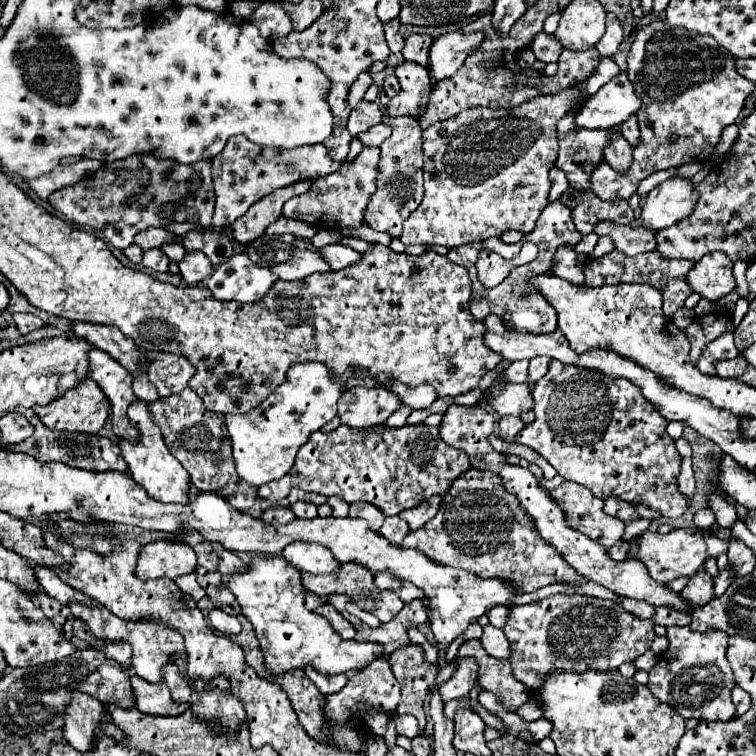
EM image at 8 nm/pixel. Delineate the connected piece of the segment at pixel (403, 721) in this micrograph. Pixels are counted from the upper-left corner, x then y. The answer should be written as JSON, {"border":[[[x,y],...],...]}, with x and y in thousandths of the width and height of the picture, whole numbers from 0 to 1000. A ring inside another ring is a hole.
{"border":[[[529,946],[524,951],[524,967],[526,967],[526,972],[534,972],[540,978],[548,978],[550,972],[556,972],[550,948],[548,946]]]}

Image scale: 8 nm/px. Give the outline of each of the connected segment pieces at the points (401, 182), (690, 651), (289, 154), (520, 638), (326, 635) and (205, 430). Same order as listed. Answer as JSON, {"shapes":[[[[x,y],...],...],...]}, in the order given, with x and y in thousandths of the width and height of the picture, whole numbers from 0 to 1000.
{"shapes":[[[[513,155],[505,157],[508,165],[519,168],[519,179],[503,192],[503,216],[497,231],[497,255],[489,258],[489,266],[481,279],[481,295],[497,306],[511,306],[519,313],[529,313],[532,295],[540,290],[545,279],[553,276],[561,261],[561,242],[558,242],[558,171],[553,157],[545,155]]],[[[884,829],[884,848],[886,856],[860,885],[860,914],[873,927],[892,935],[905,951],[921,948],[929,954],[966,954],[974,943],[974,935],[966,925],[974,903],[960,874],[963,840],[944,832],[923,837],[910,829]]],[[[310,179],[302,184],[294,202],[280,210],[280,237],[286,253],[286,279],[280,287],[283,300],[294,300],[294,295],[310,295],[323,279],[328,279],[339,266],[357,258],[370,247],[381,247],[386,242],[402,237],[421,237],[447,226],[452,216],[439,213],[431,194],[426,192],[399,192],[392,197],[362,197],[362,194],[341,194],[331,189],[323,179]]],[[[730,787],[712,798],[677,803],[667,837],[677,856],[677,864],[672,872],[677,880],[677,890],[698,911],[712,911],[717,906],[717,898],[728,888],[778,888],[778,885],[812,888],[823,877],[839,874],[849,864],[854,864],[868,843],[865,824],[839,816],[812,795],[796,795],[796,792],[772,790],[772,787]]],[[[370,737],[336,739],[325,758],[296,761],[296,774],[312,787],[323,816],[336,827],[344,858],[352,869],[352,882],[362,893],[373,893],[389,882],[413,880],[429,893],[447,893],[476,888],[495,872],[505,872],[505,856],[500,851],[474,851],[447,845],[439,827],[402,803],[405,779],[397,766],[397,755]]],[[[251,512],[238,517],[235,522],[225,522],[220,528],[209,528],[196,536],[204,560],[212,565],[217,586],[222,597],[246,618],[251,626],[254,642],[265,649],[280,649],[294,655],[310,673],[323,676],[333,671],[339,663],[341,647],[325,636],[320,636],[312,626],[307,591],[304,591],[304,575],[299,567],[296,549],[280,546],[270,538],[267,528],[257,522]]]]}

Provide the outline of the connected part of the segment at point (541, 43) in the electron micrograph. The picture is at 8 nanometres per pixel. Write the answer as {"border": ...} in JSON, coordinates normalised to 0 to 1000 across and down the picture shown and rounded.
{"border":[[[720,41],[712,44],[704,54],[704,67],[709,73],[712,81],[720,81],[720,83],[733,83],[741,70],[743,70],[743,60],[738,57],[738,52],[733,46],[722,46]]]}

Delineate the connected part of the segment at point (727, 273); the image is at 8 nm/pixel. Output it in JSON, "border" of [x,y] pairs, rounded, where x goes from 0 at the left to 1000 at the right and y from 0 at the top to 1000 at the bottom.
{"border":[[[944,332],[934,337],[934,343],[926,343],[918,356],[910,361],[910,377],[918,388],[937,398],[950,398],[971,385],[974,369],[968,366],[971,348],[960,343],[952,332]]]}

